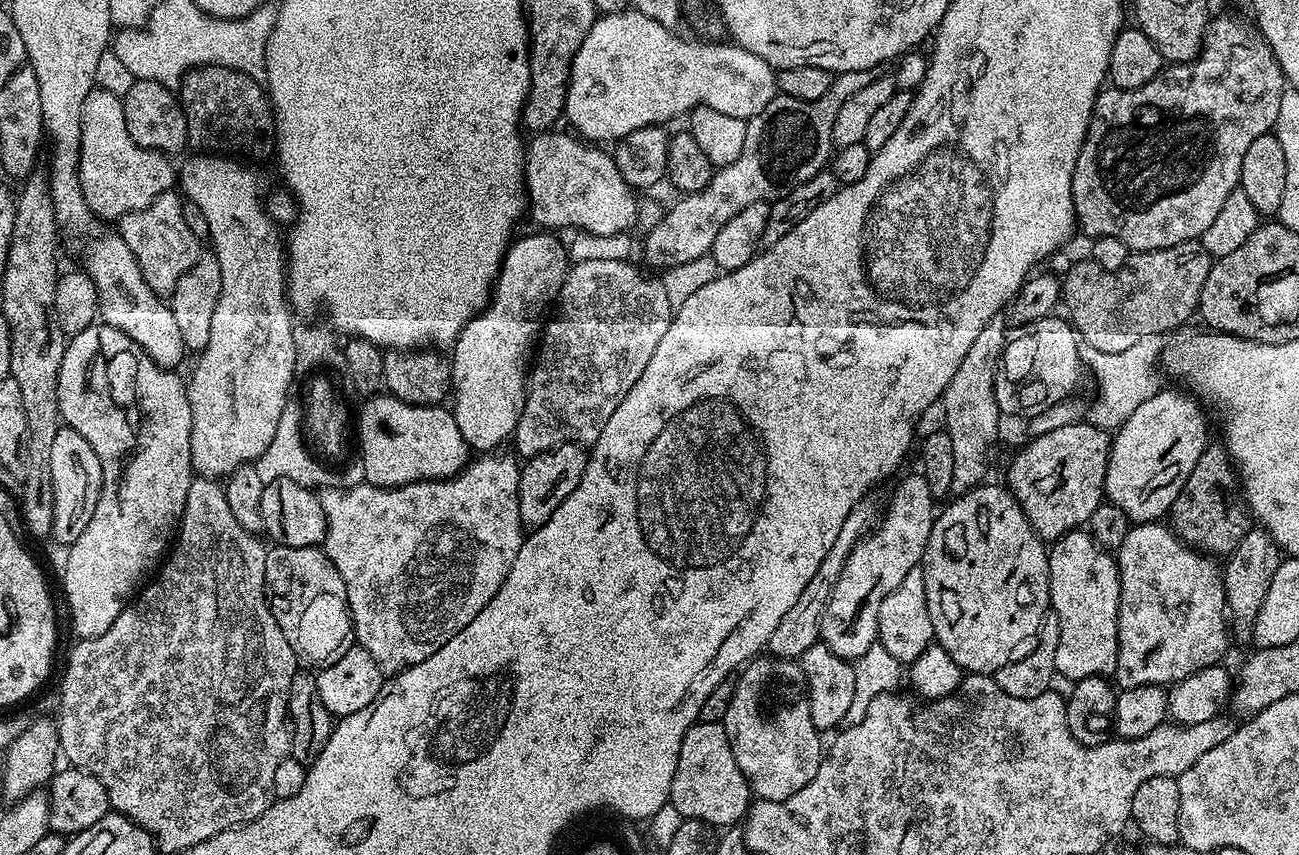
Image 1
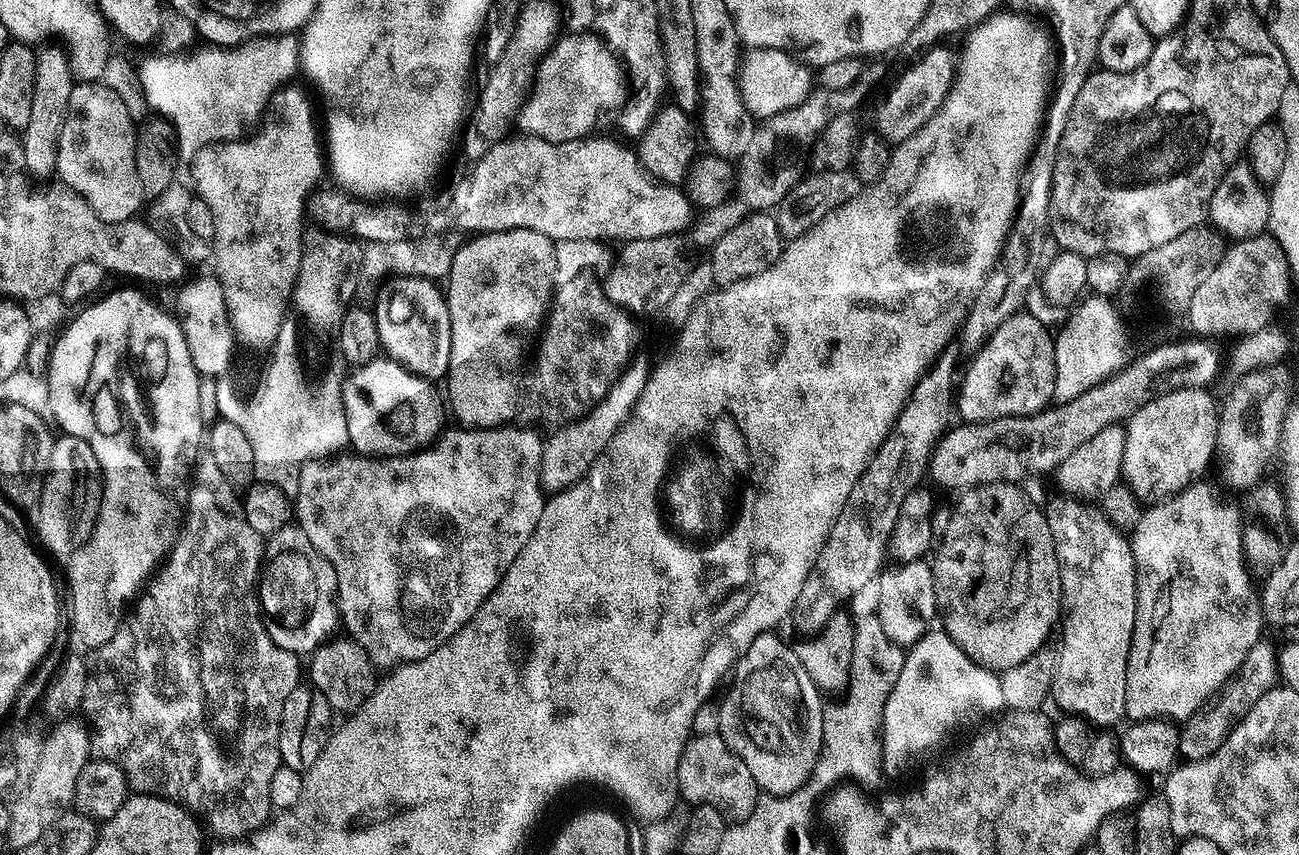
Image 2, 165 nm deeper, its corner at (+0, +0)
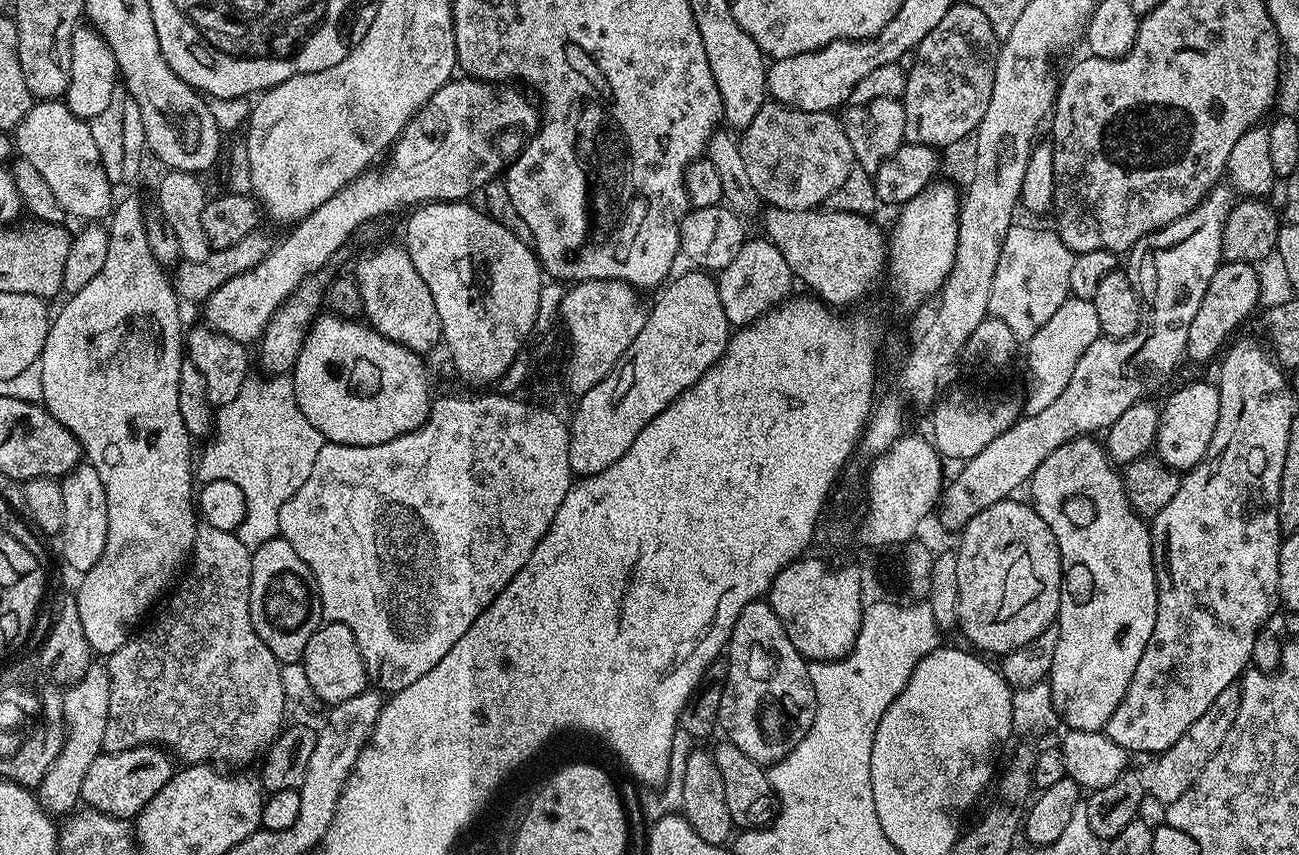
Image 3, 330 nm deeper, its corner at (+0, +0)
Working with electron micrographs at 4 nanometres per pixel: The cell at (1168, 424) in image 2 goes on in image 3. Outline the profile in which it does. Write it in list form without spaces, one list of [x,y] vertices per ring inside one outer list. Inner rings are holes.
[[[1196,380],[1185,388],[1180,388],[1160,408],[1160,425],[1154,445],[1155,455],[1159,456],[1165,464],[1177,470],[1195,468],[1196,463],[1206,454],[1210,446],[1210,438],[1214,438],[1214,426],[1218,426],[1218,398],[1220,389],[1215,383],[1207,384],[1204,380]]]

